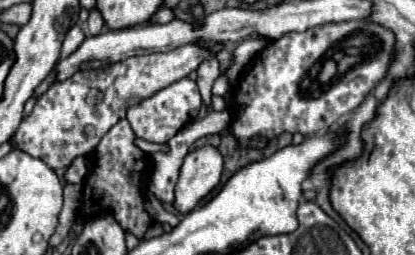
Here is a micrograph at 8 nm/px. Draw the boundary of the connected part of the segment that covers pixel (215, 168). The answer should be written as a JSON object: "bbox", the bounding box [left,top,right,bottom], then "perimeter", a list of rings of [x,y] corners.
{"bbox":[173,146,223,214],"perimeter":[[[203,146],[185,156],[173,202],[179,214],[189,214],[197,206],[197,202],[219,184],[221,170],[223,158],[213,146]]]}

